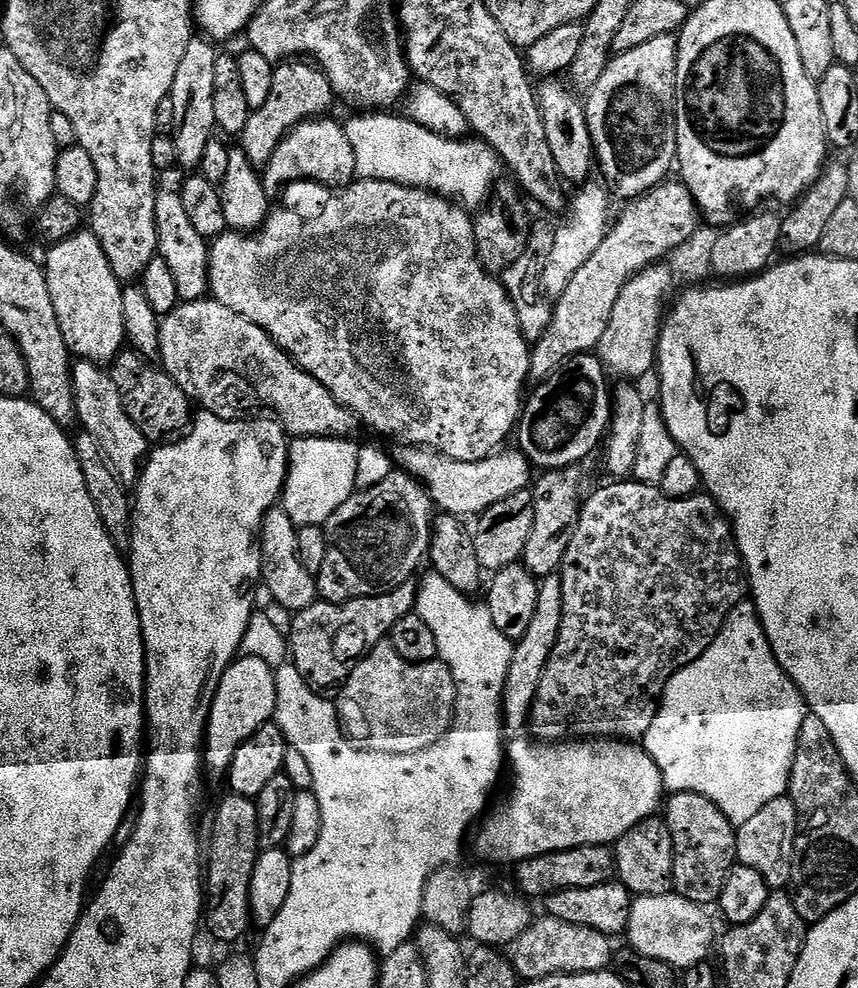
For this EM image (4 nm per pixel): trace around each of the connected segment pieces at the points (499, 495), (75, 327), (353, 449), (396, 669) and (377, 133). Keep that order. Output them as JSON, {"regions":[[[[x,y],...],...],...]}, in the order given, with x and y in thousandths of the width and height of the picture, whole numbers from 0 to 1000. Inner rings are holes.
{"regions":[[[[471,451],[465,455],[467,457],[459,462],[460,469],[477,482],[490,487],[499,495],[499,503],[503,505],[505,511],[514,519],[524,522],[558,523],[569,514],[585,508],[585,504],[594,504],[594,500],[612,497],[622,486],[621,471],[617,470],[611,459],[605,455],[583,455],[557,468],[530,466],[493,451]]],[[[92,233],[84,239],[62,246],[56,253],[56,293],[63,306],[63,318],[68,318],[68,330],[72,334],[72,342],[80,357],[96,364],[106,364],[110,368],[129,369],[147,348],[142,326],[142,284],[135,280],[133,273],[128,273],[128,265],[124,265],[124,257],[119,257],[119,249],[106,233]]],[[[352,441],[339,446],[336,454],[336,482],[331,485],[331,497],[329,499],[329,513],[338,525],[345,529],[350,534],[357,532],[375,532],[381,526],[387,523],[389,516],[394,516],[394,512],[399,512],[399,508],[403,508],[410,503],[411,498],[416,497],[417,491],[415,488],[415,481],[417,480],[417,460],[420,453],[416,450],[410,450],[411,446],[406,443],[397,443],[395,441]]],[[[449,650],[414,669],[410,678],[406,684],[406,700],[411,711],[438,732],[442,752],[448,759],[497,759],[513,750],[527,736],[531,723],[531,691],[521,672],[479,672],[462,661],[456,651]]],[[[466,115],[415,117],[411,121],[402,120],[400,127],[403,140],[408,140],[408,148],[413,148],[416,179],[422,182],[453,182],[476,190],[495,190],[551,213],[558,212],[570,201],[573,185],[585,174],[583,159],[563,142],[523,141]]]]}

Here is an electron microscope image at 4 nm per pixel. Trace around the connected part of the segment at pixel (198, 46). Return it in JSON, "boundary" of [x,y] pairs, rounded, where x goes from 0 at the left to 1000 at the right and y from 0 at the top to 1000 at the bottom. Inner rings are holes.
{"boundary":[[[225,35],[221,47],[217,47],[217,56],[207,67],[207,75],[203,75],[198,105],[205,108],[205,165],[210,170],[224,170],[219,172],[232,171],[235,156],[240,156],[240,148],[253,133],[249,119],[249,63],[254,50],[246,44],[251,45],[237,35]]]}

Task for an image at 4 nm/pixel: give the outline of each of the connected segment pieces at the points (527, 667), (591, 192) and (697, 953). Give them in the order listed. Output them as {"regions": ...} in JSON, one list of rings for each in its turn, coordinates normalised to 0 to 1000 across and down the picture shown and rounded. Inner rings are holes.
{"regions":[[[[652,582],[633,584],[627,601],[627,617],[622,617],[622,627],[613,642],[600,653],[601,662],[597,667],[592,694],[590,697],[590,733],[593,738],[606,737],[617,732],[625,711],[625,699],[635,674],[643,666],[643,659],[653,645],[655,634],[655,593]]],[[[685,186],[668,202],[666,199],[664,210],[660,215],[662,224],[653,232],[650,230],[647,232],[639,257],[632,263],[629,285],[635,300],[640,302],[653,300],[655,294],[664,289],[664,281],[669,281],[669,277],[674,277],[674,273],[686,263],[688,257],[692,257],[692,253],[702,249],[702,241],[711,230],[711,219],[709,223],[711,194],[707,189],[704,190],[698,190],[695,186]]],[[[780,905],[775,907],[745,907],[737,915],[735,931],[732,934],[730,950],[741,959],[747,968],[755,968],[773,976],[781,976],[789,982],[801,982],[810,976],[822,975],[826,971],[830,950],[834,943],[830,940],[830,931],[822,920],[801,906]]]]}

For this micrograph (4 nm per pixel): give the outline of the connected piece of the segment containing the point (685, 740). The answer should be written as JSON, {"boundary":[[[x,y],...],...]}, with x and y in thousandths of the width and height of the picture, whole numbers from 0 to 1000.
{"boundary":[[[868,607],[857,614],[852,621],[845,626],[841,638],[836,642],[834,649],[825,655],[823,662],[818,662],[818,666],[804,670],[804,674],[800,674],[795,678],[790,678],[790,682],[786,682],[786,686],[777,692],[777,696],[774,699],[770,714],[770,726],[773,728],[781,727],[776,735],[781,755],[794,771],[802,777],[803,785],[795,785],[790,789],[793,794],[790,796],[796,801],[807,801],[810,804],[829,809],[829,811],[838,815],[843,824],[858,836],[866,836],[873,833],[873,831],[880,829],[882,824],[896,819],[902,814],[900,812],[904,811],[909,806],[913,805],[915,807],[917,805],[924,771],[930,762],[932,746],[936,744],[935,733],[937,733],[938,727],[943,724],[944,717],[935,696],[910,673],[904,664],[878,608]]]}

